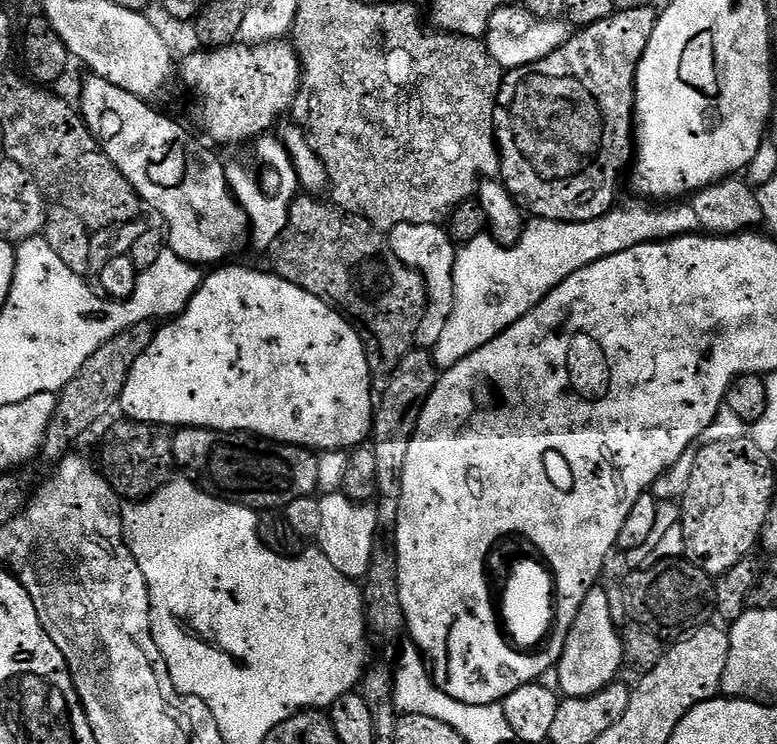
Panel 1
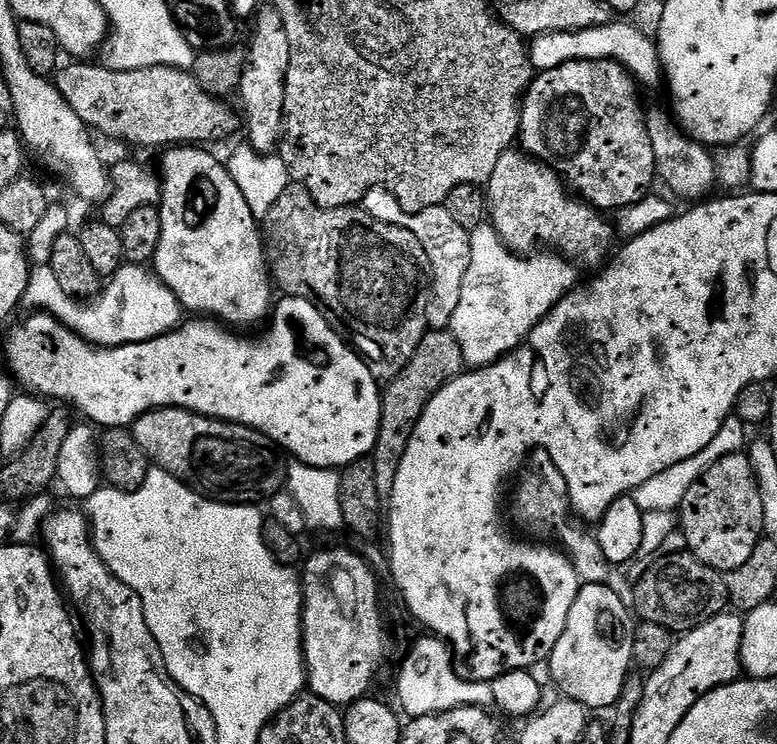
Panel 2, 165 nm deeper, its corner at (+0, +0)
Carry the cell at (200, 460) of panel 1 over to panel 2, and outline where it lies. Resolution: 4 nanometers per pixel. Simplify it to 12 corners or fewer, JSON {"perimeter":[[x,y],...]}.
{"perimeter":[[185,408],[130,430],[155,467],[220,504],[285,491],[269,436]]}

